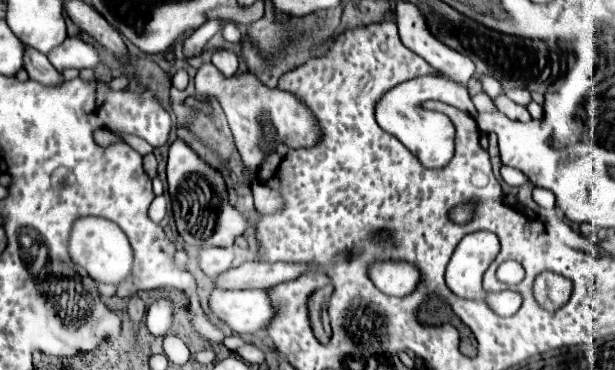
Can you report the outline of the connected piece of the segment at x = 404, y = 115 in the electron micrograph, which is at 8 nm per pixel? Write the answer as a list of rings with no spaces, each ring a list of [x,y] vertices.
[[[418,76],[412,78],[404,84],[394,86],[388,90],[376,104],[376,122],[390,134],[394,134],[418,160],[424,168],[444,168],[450,164],[454,156],[454,138],[456,138],[456,128],[448,116],[438,114],[438,112],[428,112],[422,110],[420,104],[424,100],[438,100],[438,98],[448,98],[446,92],[468,92],[464,84],[456,84],[450,80],[444,80],[440,76]]]

